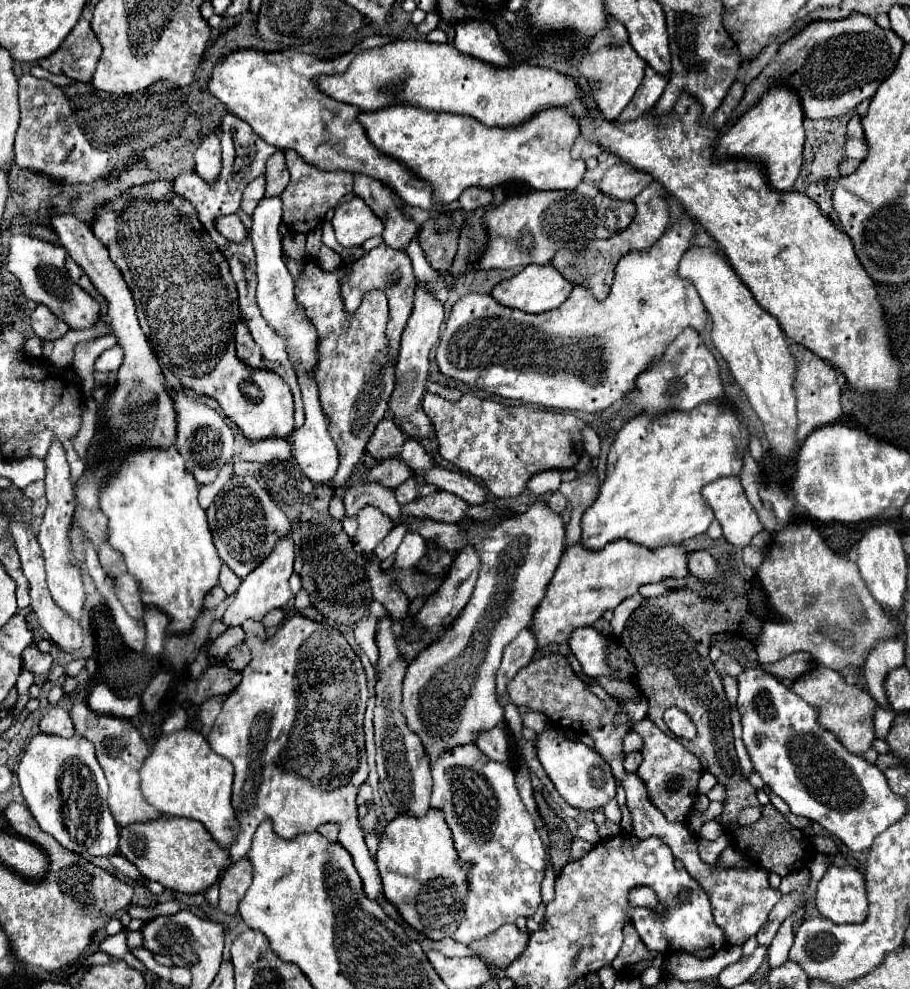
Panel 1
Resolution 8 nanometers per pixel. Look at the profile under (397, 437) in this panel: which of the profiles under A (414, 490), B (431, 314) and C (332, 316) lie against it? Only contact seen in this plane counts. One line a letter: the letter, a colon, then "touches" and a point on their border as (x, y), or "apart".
A: apart
B: touches (402, 432)
C: touches (372, 433)

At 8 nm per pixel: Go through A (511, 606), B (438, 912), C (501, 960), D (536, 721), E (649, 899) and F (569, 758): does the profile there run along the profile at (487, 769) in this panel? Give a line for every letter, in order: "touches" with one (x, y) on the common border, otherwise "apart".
A: touches (451, 748)
B: touches (460, 862)
C: touches (491, 933)
D: apart
E: apart
F: apart

